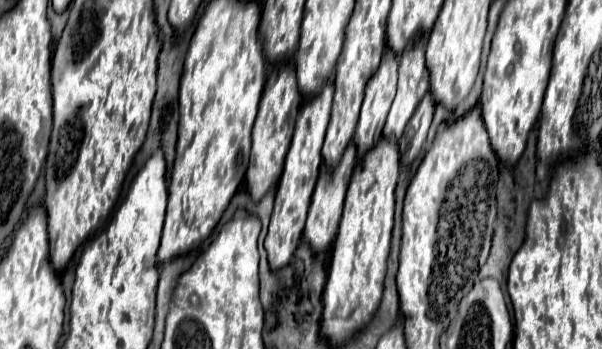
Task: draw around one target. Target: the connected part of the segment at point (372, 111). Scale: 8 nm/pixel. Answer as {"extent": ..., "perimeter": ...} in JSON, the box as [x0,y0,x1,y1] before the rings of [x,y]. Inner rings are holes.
{"extent":[354,49,398,159],"perimeter":[[[386,49],[378,71],[366,85],[366,97],[354,133],[354,145],[358,147],[360,159],[382,137],[382,127],[396,95],[396,81],[398,81],[398,57],[390,49]]]}

